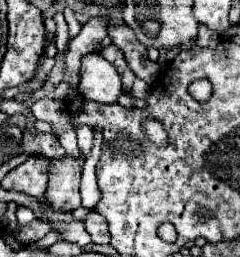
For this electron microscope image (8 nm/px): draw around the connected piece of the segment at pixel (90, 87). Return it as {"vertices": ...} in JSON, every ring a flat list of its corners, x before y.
{"vertices":[[88,53,82,57,78,91,90,101,116,103,122,93,122,83,112,63,102,59,100,53]]}

